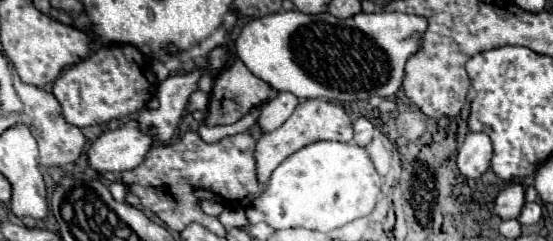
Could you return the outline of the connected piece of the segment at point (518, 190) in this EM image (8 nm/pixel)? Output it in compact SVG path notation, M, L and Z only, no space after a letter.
M518 181L502 187L492 201L492 213L500 219L516 219L524 207L524 185Z

